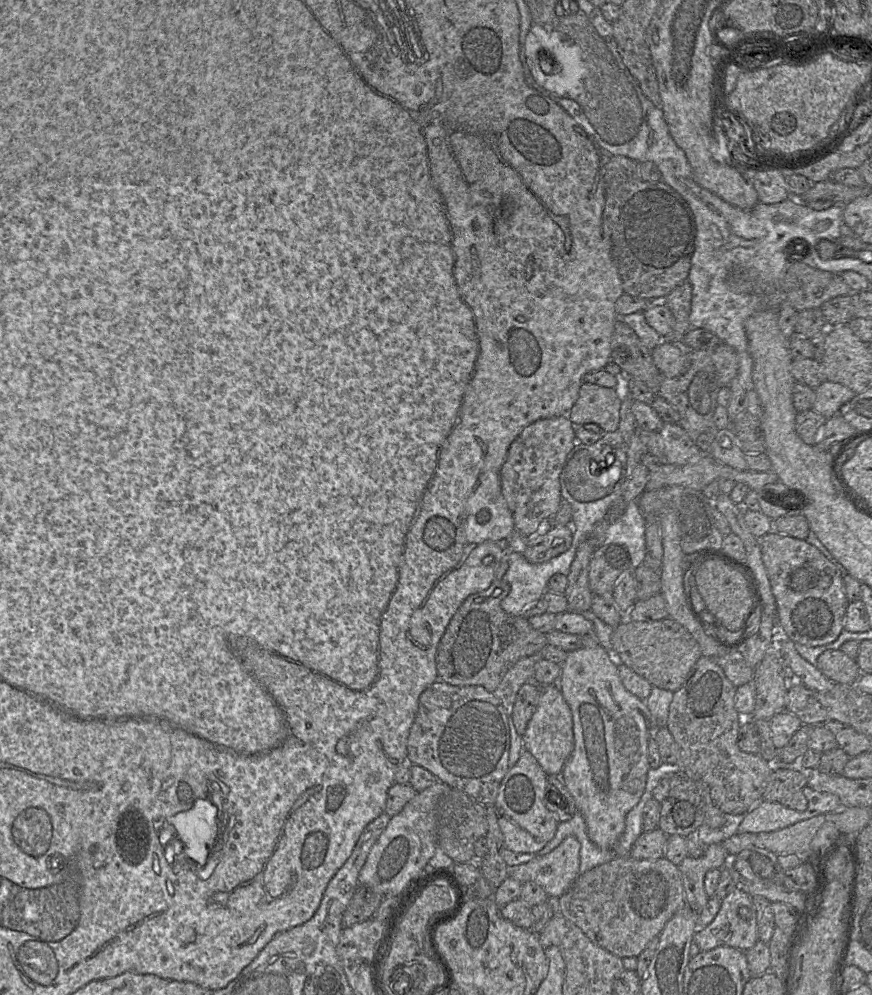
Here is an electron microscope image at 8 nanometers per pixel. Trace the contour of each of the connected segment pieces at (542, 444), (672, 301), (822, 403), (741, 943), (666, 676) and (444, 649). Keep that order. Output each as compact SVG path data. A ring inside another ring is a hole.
M564 416L539 419L526 426L509 447L507 458L500 471L501 491L514 519L517 532L529 538L540 523L552 517L562 501L560 474L568 453L578 442L575 436L575 427L571 420Z
M686 280L676 286L665 298L664 303L673 313L675 325L671 333L662 336L664 340L681 343L682 338L690 329L689 314L691 311L692 285Z
M825 380L815 388L815 401L812 410L823 415L825 418L831 418L837 415L847 402L856 394L848 387Z
M734 889L725 896L714 920L704 928L698 928L693 942L701 952L719 946L728 946L747 952L758 942L757 916L753 898L742 889ZM748 908L750 917L741 918L739 909Z
M667 617L653 622L620 623L611 636L614 659L646 679L653 687L677 691L685 683L690 670L702 656L692 635L679 623Z
M494 580L484 591L468 596L450 620L437 648L438 680L453 686L482 686L494 692L508 670L520 659L540 653L549 645L547 633L534 629L524 616L506 613L501 601L510 585Z

